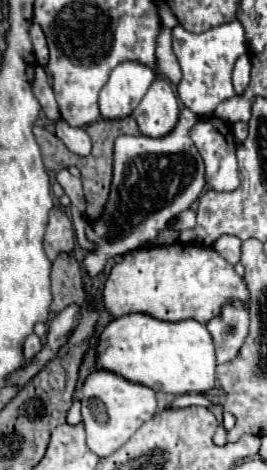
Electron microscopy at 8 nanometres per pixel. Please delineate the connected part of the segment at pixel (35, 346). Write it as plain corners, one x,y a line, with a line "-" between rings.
38,335
26,337
26,341
24,341
24,357
30,361
36,353
40,353
42,347
44,347
44,343
42,343
42,339

